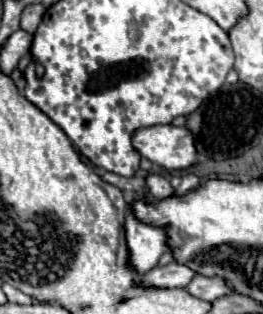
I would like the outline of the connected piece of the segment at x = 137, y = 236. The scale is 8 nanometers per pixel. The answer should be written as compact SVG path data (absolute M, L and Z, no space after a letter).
M131 212L125 218L125 240L129 248L129 266L137 274L149 272L167 252L165 230L135 220Z

